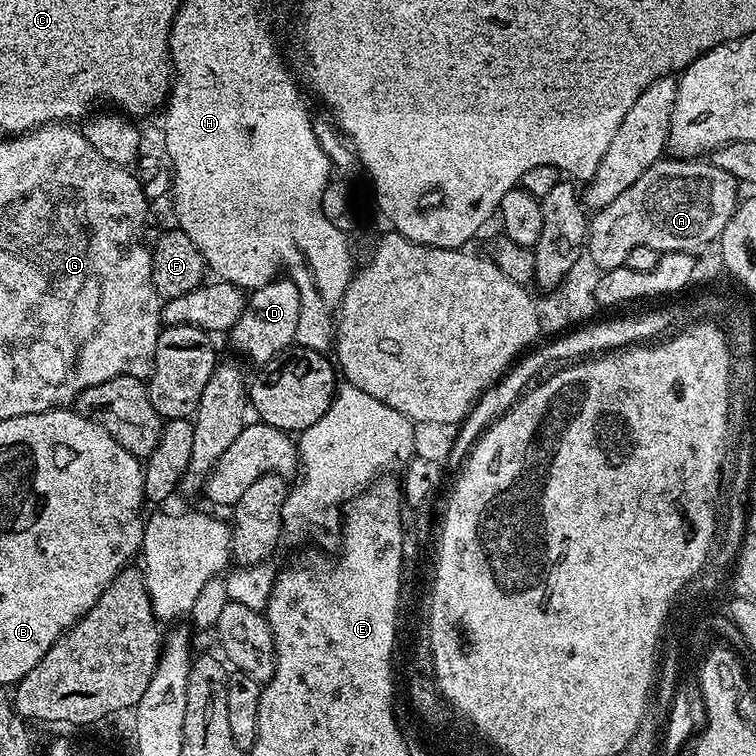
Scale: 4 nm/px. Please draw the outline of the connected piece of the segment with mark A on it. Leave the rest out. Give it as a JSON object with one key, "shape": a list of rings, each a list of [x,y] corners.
{"shape":[[[662,158],[659,162],[655,163],[654,166],[650,166],[649,170],[646,170],[637,182],[629,187],[628,190],[624,190],[618,198],[614,198],[614,201],[610,202],[609,206],[599,209],[591,217],[588,225],[588,235],[586,237],[586,252],[587,255],[591,256],[594,262],[601,270],[616,268],[624,266],[626,262],[626,254],[630,250],[634,250],[634,246],[650,246],[650,250],[654,250],[658,253],[666,252],[688,252],[691,254],[699,253],[699,248],[704,248],[708,243],[719,241],[722,230],[730,222],[730,218],[738,207],[740,200],[739,183],[735,178],[727,174],[724,170],[719,170],[718,167],[714,167],[709,161],[706,160],[681,160],[679,158]]]}

